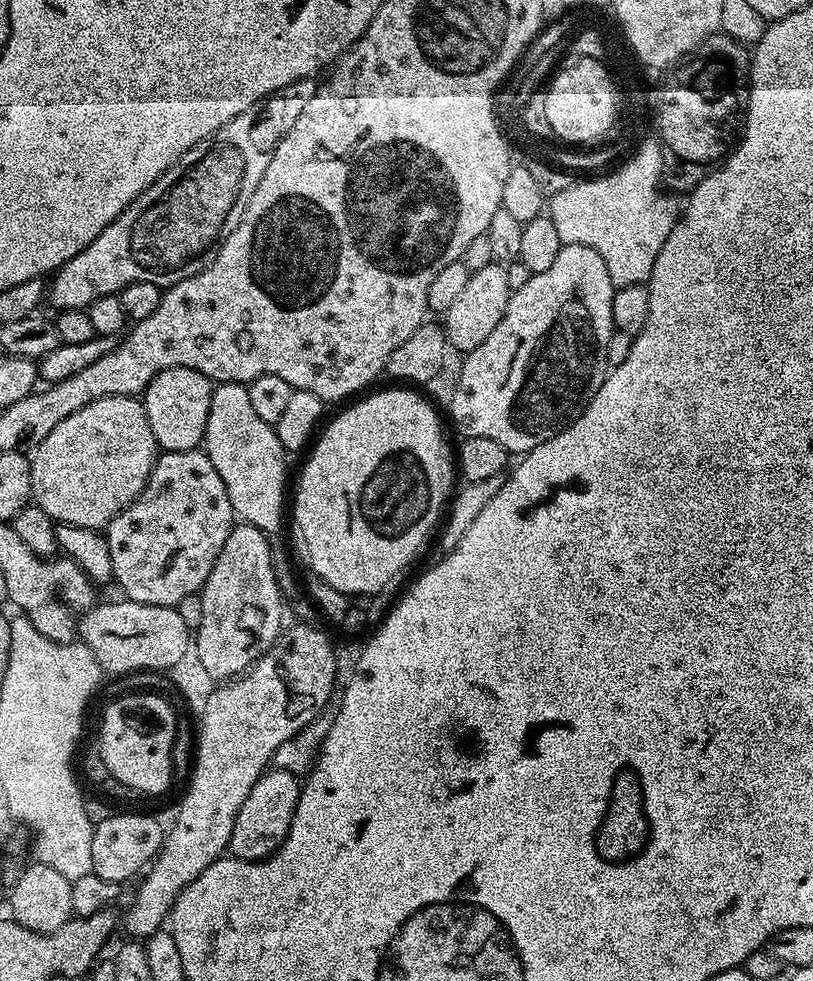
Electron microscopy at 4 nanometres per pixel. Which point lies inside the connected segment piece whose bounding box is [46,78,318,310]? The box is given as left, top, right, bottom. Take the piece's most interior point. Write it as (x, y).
(173, 230)

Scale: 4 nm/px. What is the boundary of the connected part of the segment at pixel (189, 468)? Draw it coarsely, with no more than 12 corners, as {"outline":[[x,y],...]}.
{"outline":[[161,451],[104,532],[113,581],[176,608],[233,527],[206,452]]}

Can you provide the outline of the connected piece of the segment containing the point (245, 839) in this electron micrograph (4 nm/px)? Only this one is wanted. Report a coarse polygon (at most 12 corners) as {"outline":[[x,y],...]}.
{"outline":[[272,766],[250,786],[227,851],[266,860],[288,836],[302,780]]}

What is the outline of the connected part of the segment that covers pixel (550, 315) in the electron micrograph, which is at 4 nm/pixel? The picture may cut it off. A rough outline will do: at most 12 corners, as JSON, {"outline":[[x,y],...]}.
{"outline":[[561,244],[463,357],[452,420],[510,454],[610,369],[614,285]]}

